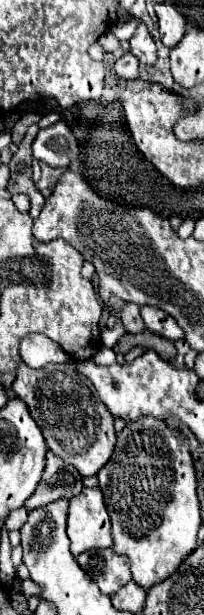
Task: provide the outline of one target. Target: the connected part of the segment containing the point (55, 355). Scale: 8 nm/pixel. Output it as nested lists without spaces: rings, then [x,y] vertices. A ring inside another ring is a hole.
[[[32,333],[26,335],[20,343],[20,357],[28,367],[42,367],[46,363],[64,363],[68,355],[46,335]]]

